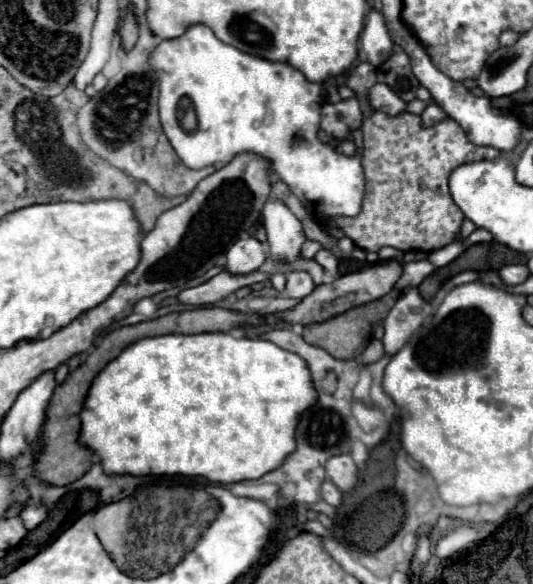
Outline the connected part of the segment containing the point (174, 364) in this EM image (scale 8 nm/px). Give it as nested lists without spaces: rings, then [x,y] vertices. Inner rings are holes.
[[[206,332],[206,334],[168,334],[156,336],[148,340],[140,340],[140,344],[130,344],[96,380],[92,382],[92,392],[88,392],[88,400],[84,402],[84,412],[80,414],[84,424],[84,444],[92,448],[92,462],[102,462],[106,474],[132,474],[132,476],[148,476],[148,474],[182,474],[182,476],[204,476],[212,482],[234,484],[242,480],[256,480],[284,464],[284,460],[296,450],[296,426],[300,422],[302,412],[312,408],[318,400],[318,392],[312,382],[310,368],[304,358],[294,352],[288,352],[264,338],[236,338],[234,334],[224,332]]]

